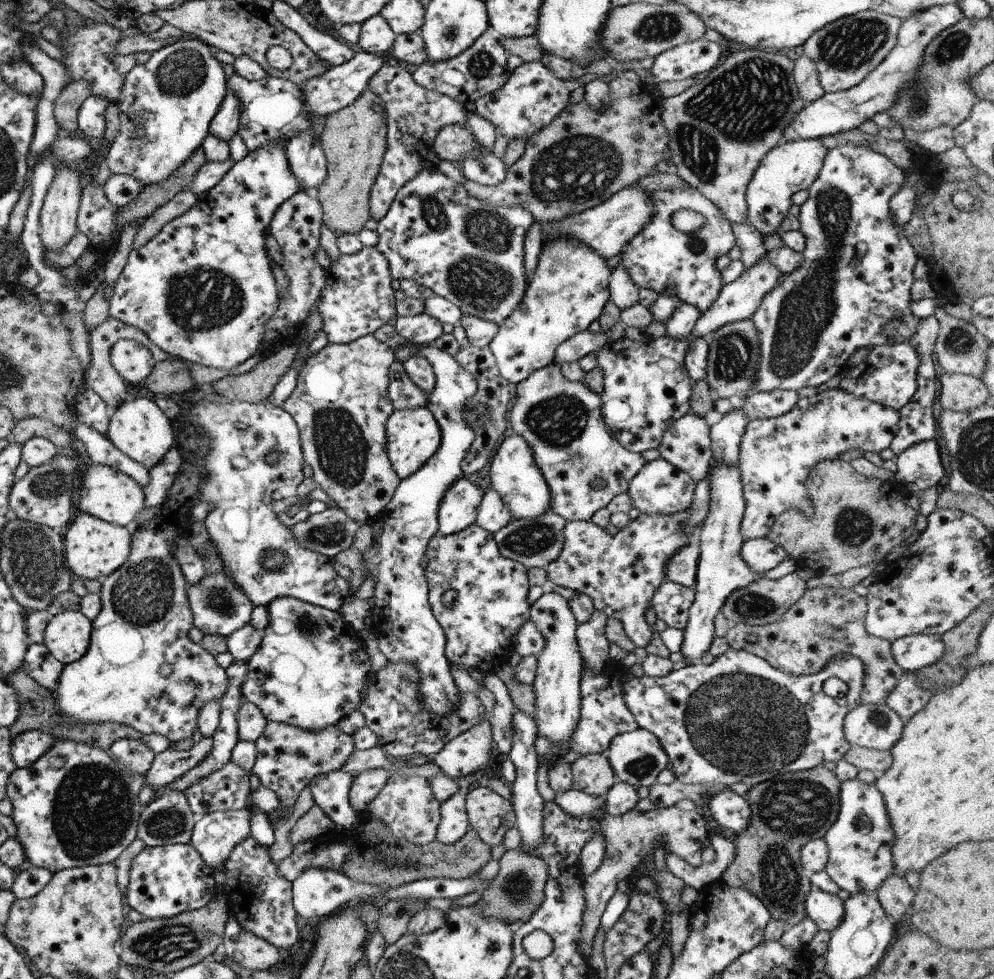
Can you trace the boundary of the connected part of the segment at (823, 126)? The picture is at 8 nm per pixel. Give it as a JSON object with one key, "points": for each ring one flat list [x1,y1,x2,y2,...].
{"points":[[954,4,934,5,902,21,897,34,896,46,889,55,869,72,860,84,848,90,835,93,824,93,819,99,799,110,783,132,782,142,792,142,802,139,822,139,827,136,838,135,841,132,858,129,860,124,871,120,877,112,888,112,896,102,897,95,916,78,920,65,923,63,925,48,939,35,942,30,951,27,963,14,959,6]]}

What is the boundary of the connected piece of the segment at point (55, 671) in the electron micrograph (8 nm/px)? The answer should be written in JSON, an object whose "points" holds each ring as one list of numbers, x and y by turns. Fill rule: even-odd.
{"points":[[43,642,30,644,21,666,30,678,50,692,56,690,64,667,65,665,46,648]]}

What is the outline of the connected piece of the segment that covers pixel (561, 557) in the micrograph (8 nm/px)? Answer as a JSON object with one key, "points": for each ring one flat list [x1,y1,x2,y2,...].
{"points":[[683,510,682,512,677,512,671,515,652,515,640,513,635,520,631,520,628,526,621,528,616,535,610,535,606,532,606,529,599,527,590,521,567,521,565,527,563,528,564,542,563,549,559,552,559,555,550,564,545,566,545,571,548,580,551,580,555,585,559,587,564,587,565,589,572,589,578,595,588,595,589,599,593,602,596,611,603,612,607,617,616,618,620,620,624,627,624,632,628,635,631,642,635,644,636,647,645,648,645,646,650,642,653,635,652,627,646,622,645,612,652,606,652,597,656,592,656,589,666,580,665,570,667,569,668,561,682,548,689,544,697,538,696,534,685,533,685,527,687,526,687,520,691,518,691,510]]}

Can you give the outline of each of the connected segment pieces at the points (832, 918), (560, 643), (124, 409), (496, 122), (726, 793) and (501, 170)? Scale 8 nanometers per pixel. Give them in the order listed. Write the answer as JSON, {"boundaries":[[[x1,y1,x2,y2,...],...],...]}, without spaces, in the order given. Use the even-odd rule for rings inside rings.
{"boundaries":[[[812,888,805,898,805,909,821,931,831,933,842,924,845,906,838,895,831,895,818,888]],[[557,592,544,593,536,602,529,605,529,620,539,628,545,645,537,656,537,667,533,687,535,690,534,716,538,736,544,736,559,748,568,750,569,740,576,730,581,712,581,678,583,677,583,660,576,638,578,622,571,611,569,602]],[[133,395,110,412,107,437,119,451,150,470,177,444,177,432,178,425,171,421,154,401]],[[540,61,523,63,510,72,510,75,502,88,479,98,470,108,488,119,494,125,496,134,507,136,510,141,515,138,528,140,544,125,550,124,564,107,568,106,571,86,552,76,551,71]],[[728,788,718,790,708,798,708,810,712,814,715,826,728,828,742,836,749,827,751,810,748,801]],[[485,150,480,157,464,159,459,165,463,176,466,179,480,183,481,185,497,185,506,178,507,169,503,161,494,153]]]}

